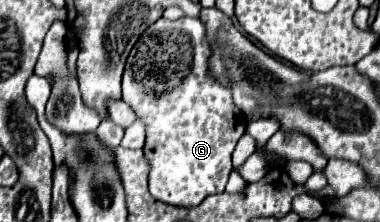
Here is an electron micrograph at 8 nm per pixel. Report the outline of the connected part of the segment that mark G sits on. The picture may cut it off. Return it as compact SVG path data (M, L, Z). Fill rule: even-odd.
M160 18L148 30L144 30L126 60L122 78L122 100L132 104L138 120L142 120L146 126L144 156L150 162L148 188L150 194L164 204L194 206L210 194L224 192L224 186L232 172L230 156L240 136L246 132L246 116L234 104L230 90L222 88L208 74L208 50L210 46L200 18Z

